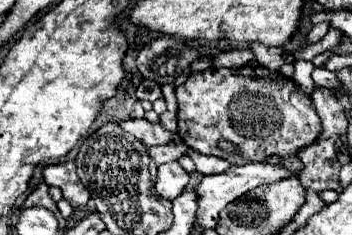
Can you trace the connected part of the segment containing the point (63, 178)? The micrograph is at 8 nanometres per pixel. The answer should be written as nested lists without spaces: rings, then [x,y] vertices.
[[[73,161],[49,165],[43,169],[43,175],[49,187],[59,187],[63,191],[63,199],[67,199],[73,209],[81,209],[87,205],[89,193],[87,193],[87,187],[77,177]]]

